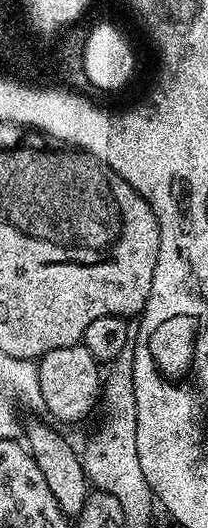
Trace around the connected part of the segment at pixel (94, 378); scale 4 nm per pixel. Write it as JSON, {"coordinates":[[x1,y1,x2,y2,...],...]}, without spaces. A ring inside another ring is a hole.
{"coordinates":[[82,342,74,343,73,345,65,345,65,349,53,349,49,353,45,353,37,361,37,395,38,398,43,398,43,403,47,406,47,411,52,415,50,418,52,420,60,419,63,423,75,423,78,419,83,419,91,410,95,407,95,401,97,405,97,400,101,395,101,365,93,357,93,353,89,353,89,349,85,349,82,345]]}

